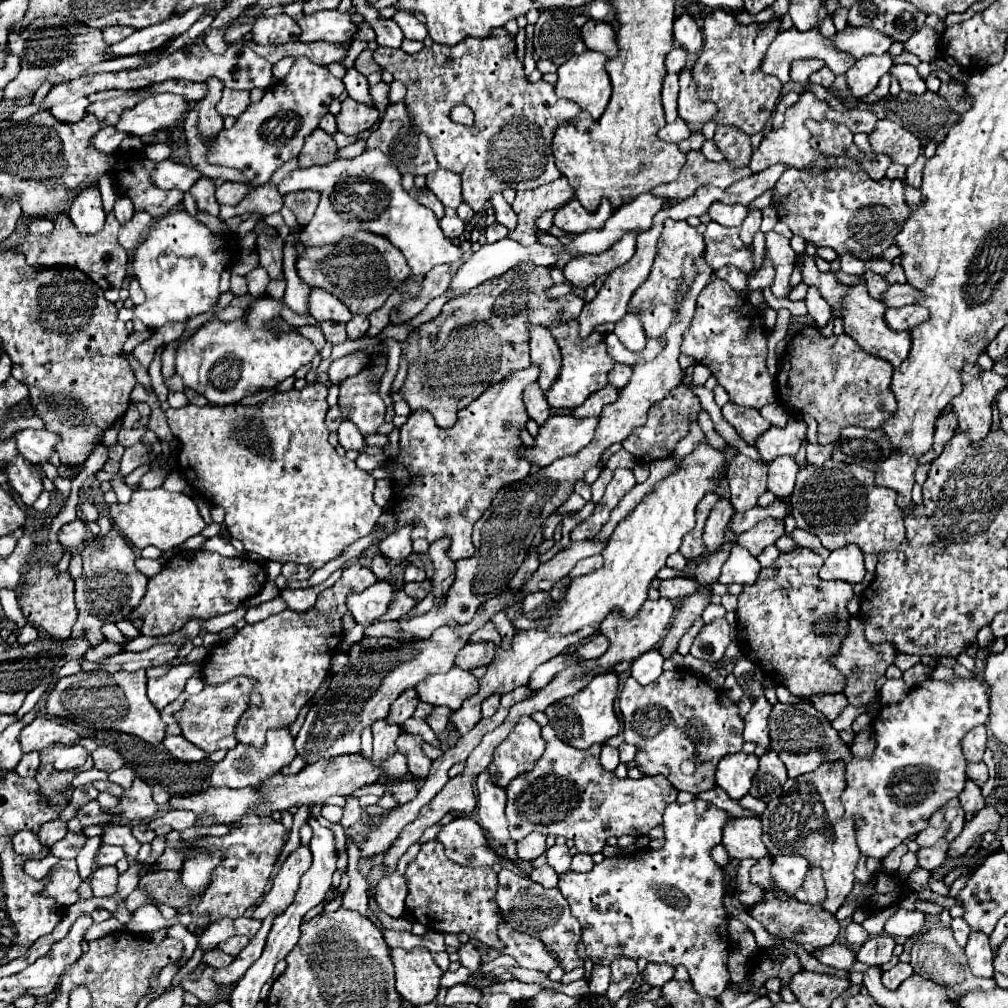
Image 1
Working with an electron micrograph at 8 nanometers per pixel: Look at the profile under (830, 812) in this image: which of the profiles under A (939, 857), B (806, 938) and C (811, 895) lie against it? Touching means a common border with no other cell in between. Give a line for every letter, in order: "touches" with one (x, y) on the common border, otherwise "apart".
A: apart
B: touches (827, 910)
C: touches (822, 881)

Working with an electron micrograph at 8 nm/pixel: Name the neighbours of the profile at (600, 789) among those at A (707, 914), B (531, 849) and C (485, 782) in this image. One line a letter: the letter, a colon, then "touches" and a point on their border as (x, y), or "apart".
A: touches (664, 811)
B: touches (532, 833)
C: touches (505, 814)

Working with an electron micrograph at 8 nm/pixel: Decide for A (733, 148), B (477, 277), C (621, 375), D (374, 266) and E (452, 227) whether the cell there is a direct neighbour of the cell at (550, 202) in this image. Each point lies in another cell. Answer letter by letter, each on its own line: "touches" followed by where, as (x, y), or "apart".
A: apart
B: touches (519, 242)
C: apart
D: apart
E: apart

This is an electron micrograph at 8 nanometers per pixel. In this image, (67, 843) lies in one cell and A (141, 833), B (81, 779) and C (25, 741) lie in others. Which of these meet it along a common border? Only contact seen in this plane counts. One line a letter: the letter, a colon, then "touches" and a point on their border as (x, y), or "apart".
A: apart
B: apart
C: apart

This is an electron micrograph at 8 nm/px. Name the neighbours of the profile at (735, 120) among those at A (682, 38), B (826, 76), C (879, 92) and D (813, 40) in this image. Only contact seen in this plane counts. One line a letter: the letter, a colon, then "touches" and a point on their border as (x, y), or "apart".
A: touches (702, 40)
B: apart
C: apart
D: touches (763, 60)

